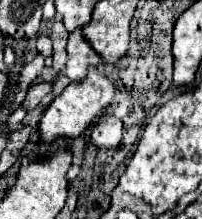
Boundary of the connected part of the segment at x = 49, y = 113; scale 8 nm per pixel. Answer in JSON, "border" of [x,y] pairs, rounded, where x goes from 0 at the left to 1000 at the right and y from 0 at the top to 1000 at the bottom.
{"border":[[[446,306],[436,342],[396,370],[396,379],[347,379],[287,443],[267,443],[267,461],[238,479],[238,498],[218,507],[188,598],[198,598],[198,644],[248,653],[277,626],[386,626],[465,543],[485,543],[525,489],[545,479],[554,443],[564,443],[564,379],[505,342],[495,306]]]}

